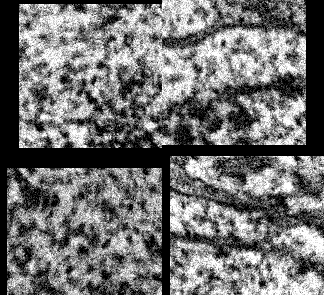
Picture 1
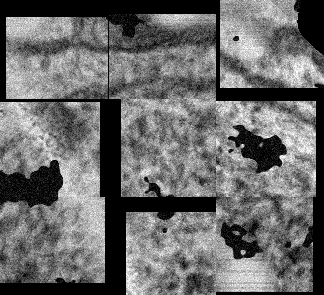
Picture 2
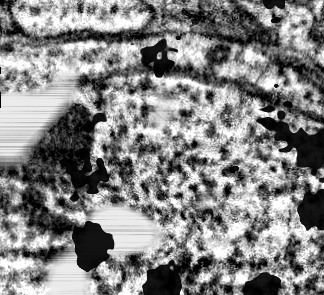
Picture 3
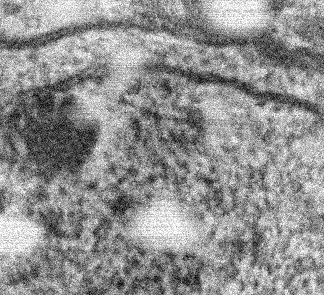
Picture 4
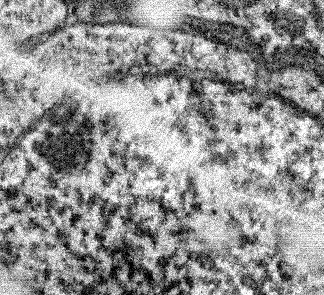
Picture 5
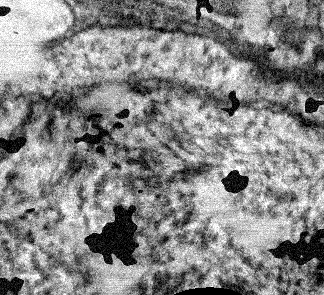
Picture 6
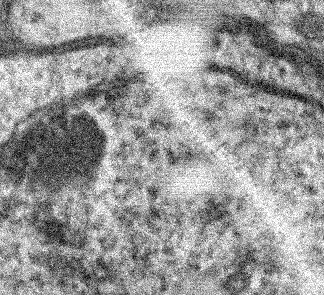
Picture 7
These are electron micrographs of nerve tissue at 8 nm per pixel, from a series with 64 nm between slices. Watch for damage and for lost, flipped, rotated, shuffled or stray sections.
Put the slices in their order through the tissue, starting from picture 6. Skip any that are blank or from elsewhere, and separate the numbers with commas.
6, 1, 5, 2, 4, 7, 3

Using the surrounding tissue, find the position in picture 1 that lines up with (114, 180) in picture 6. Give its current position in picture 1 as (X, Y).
(142, 35)

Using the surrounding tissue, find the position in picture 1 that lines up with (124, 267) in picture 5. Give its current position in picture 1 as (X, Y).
(129, 114)

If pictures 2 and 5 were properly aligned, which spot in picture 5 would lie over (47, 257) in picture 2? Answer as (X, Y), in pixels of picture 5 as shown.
(62, 256)

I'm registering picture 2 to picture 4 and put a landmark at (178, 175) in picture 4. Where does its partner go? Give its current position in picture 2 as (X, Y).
(173, 176)

